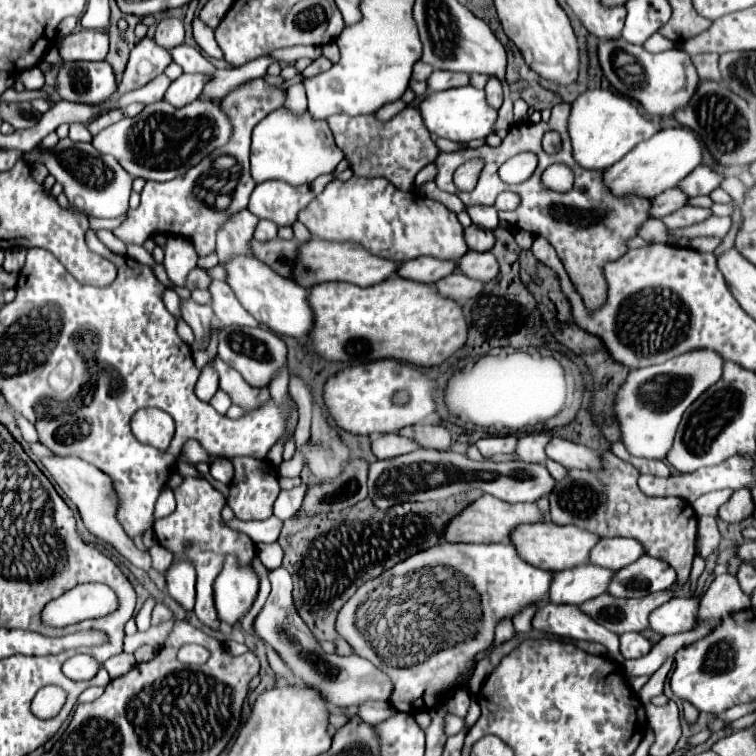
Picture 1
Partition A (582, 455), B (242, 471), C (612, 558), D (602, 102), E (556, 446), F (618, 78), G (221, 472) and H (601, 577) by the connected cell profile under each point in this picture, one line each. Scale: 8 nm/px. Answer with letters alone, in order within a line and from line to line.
A E
B
C
D
F
G
H

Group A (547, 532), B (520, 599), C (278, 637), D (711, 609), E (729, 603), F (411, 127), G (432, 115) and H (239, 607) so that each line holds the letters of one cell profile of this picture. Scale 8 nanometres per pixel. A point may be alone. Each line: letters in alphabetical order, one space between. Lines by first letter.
A
B
C
D E
F
G
H

